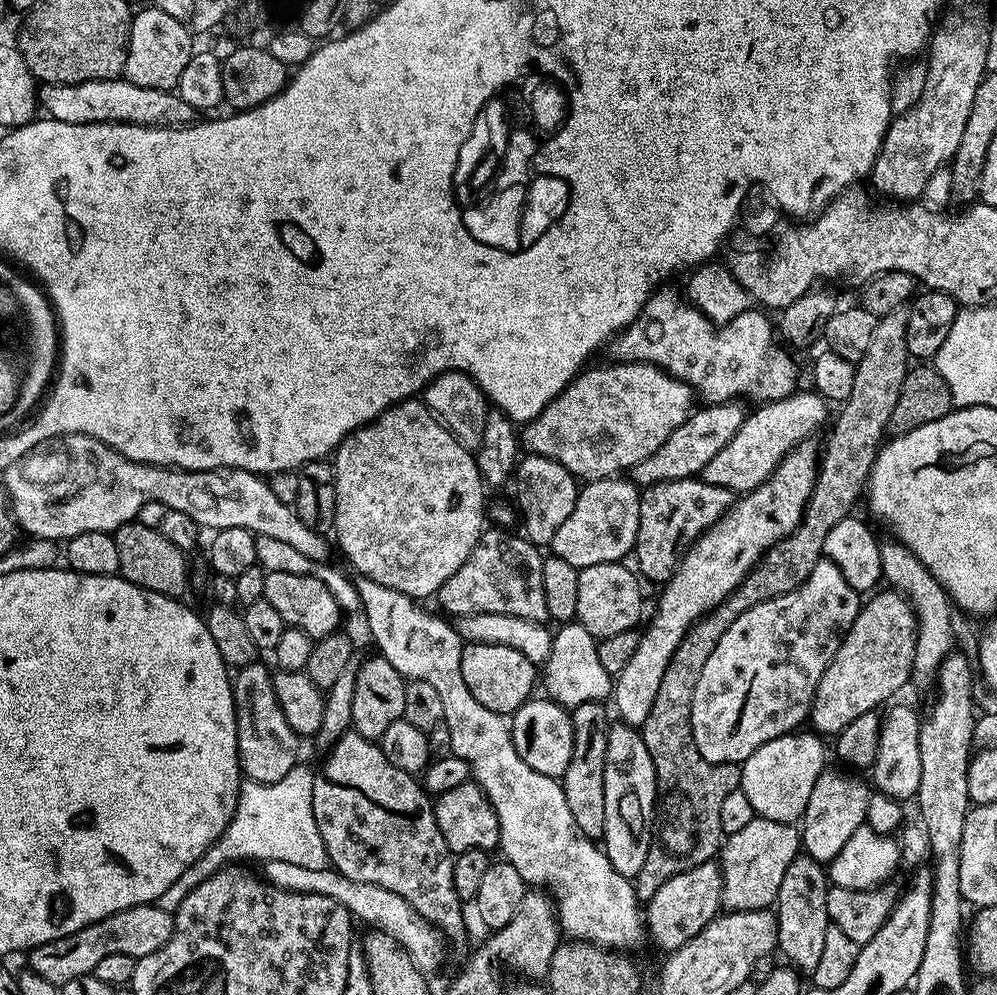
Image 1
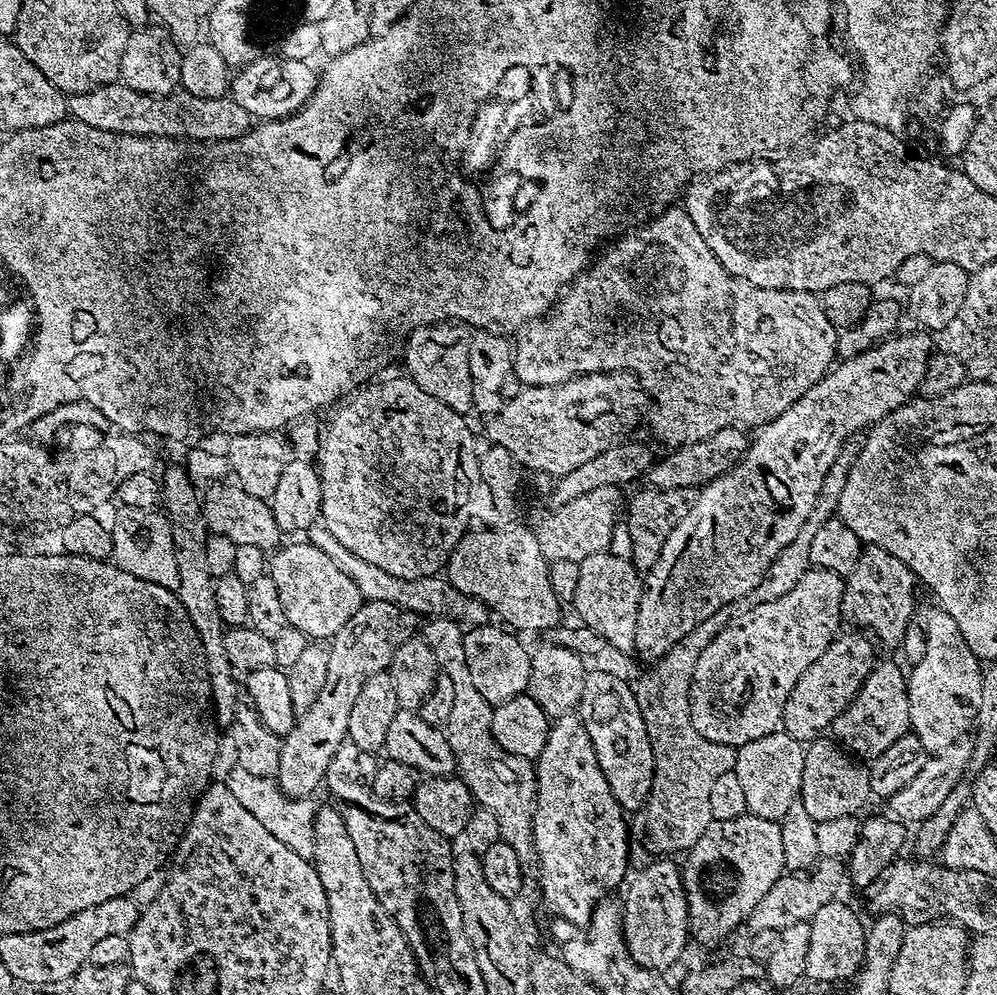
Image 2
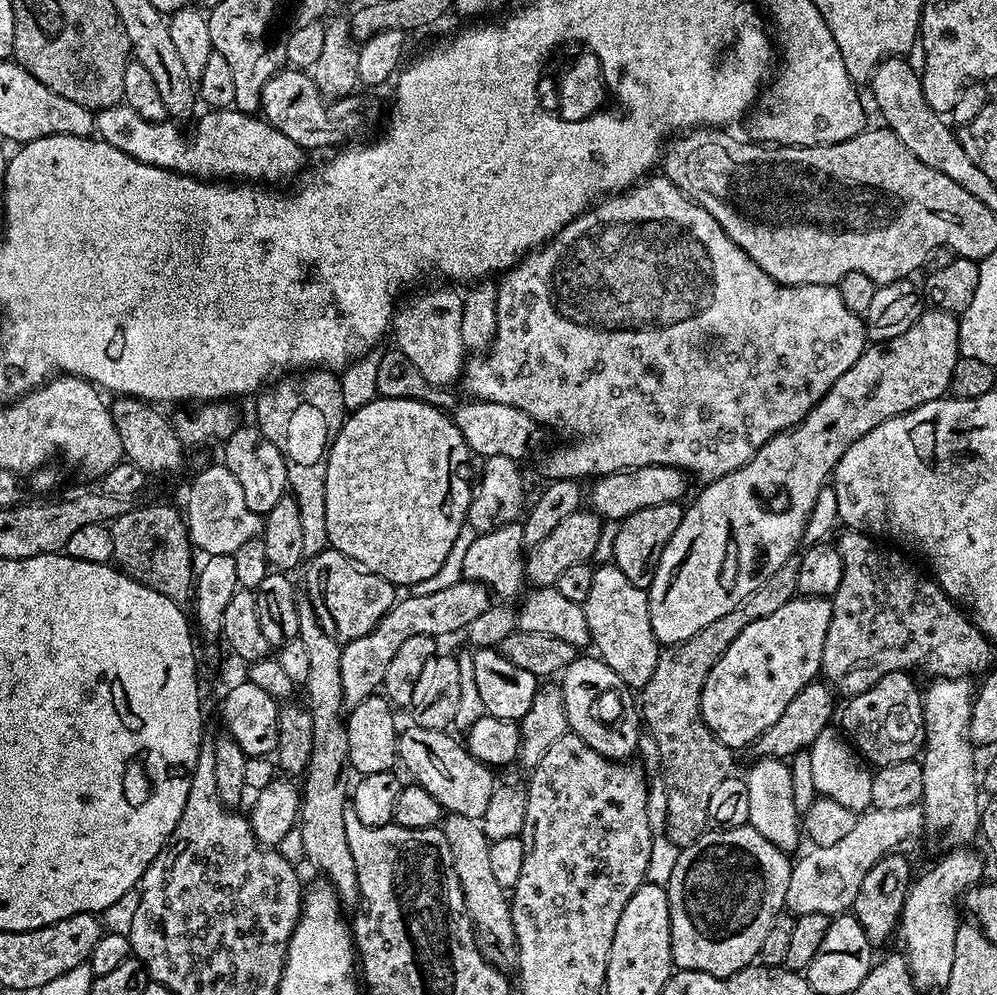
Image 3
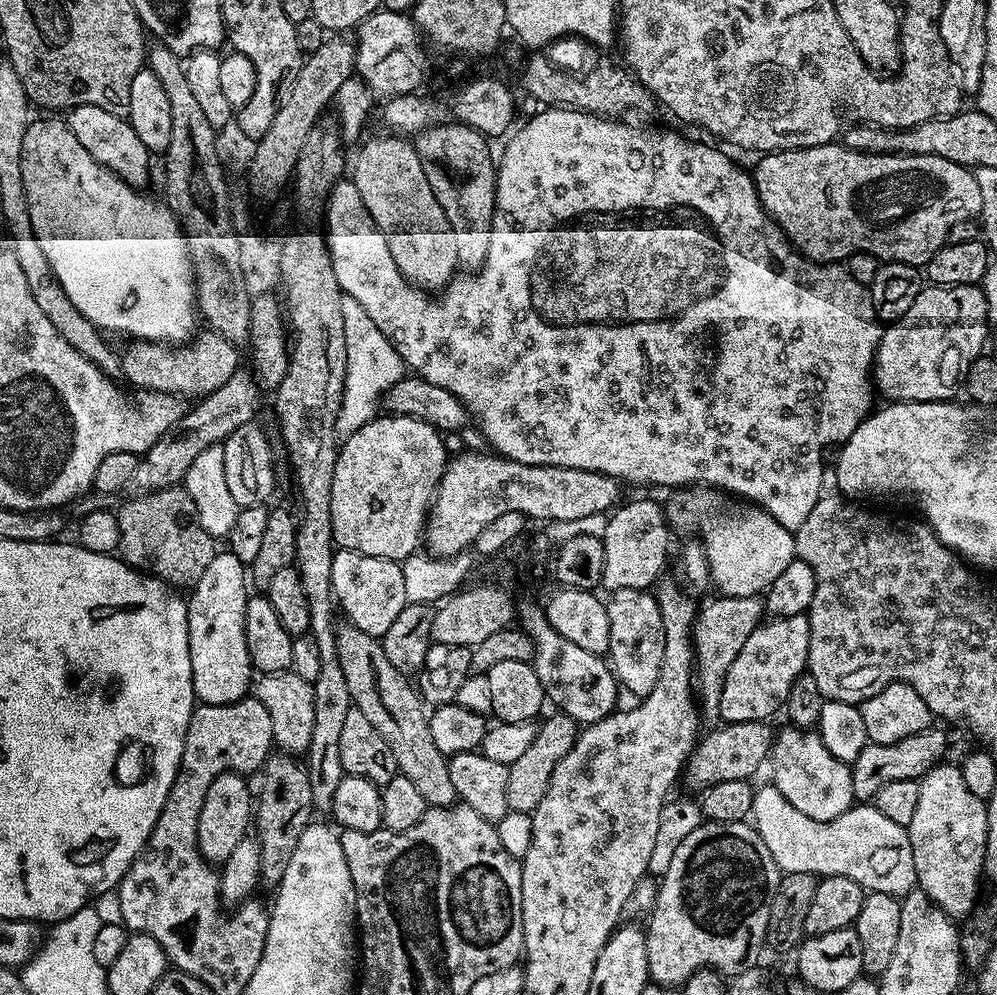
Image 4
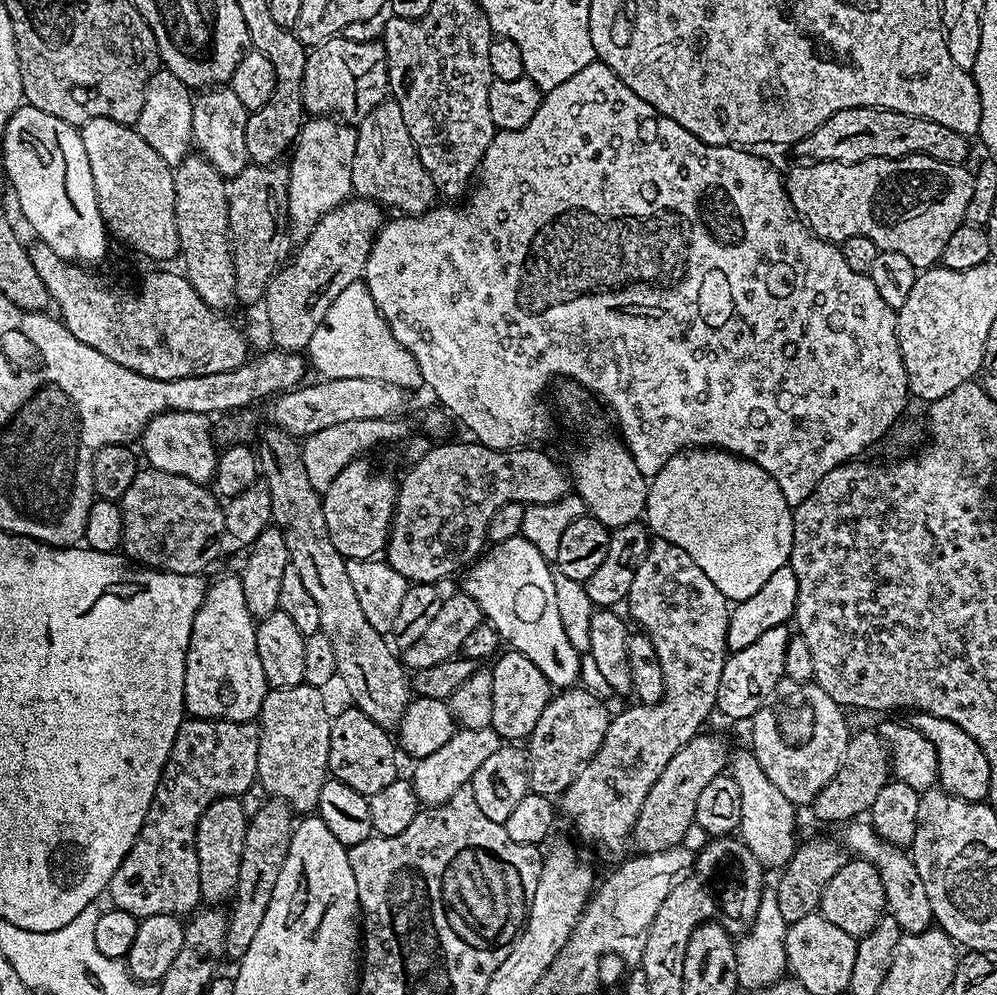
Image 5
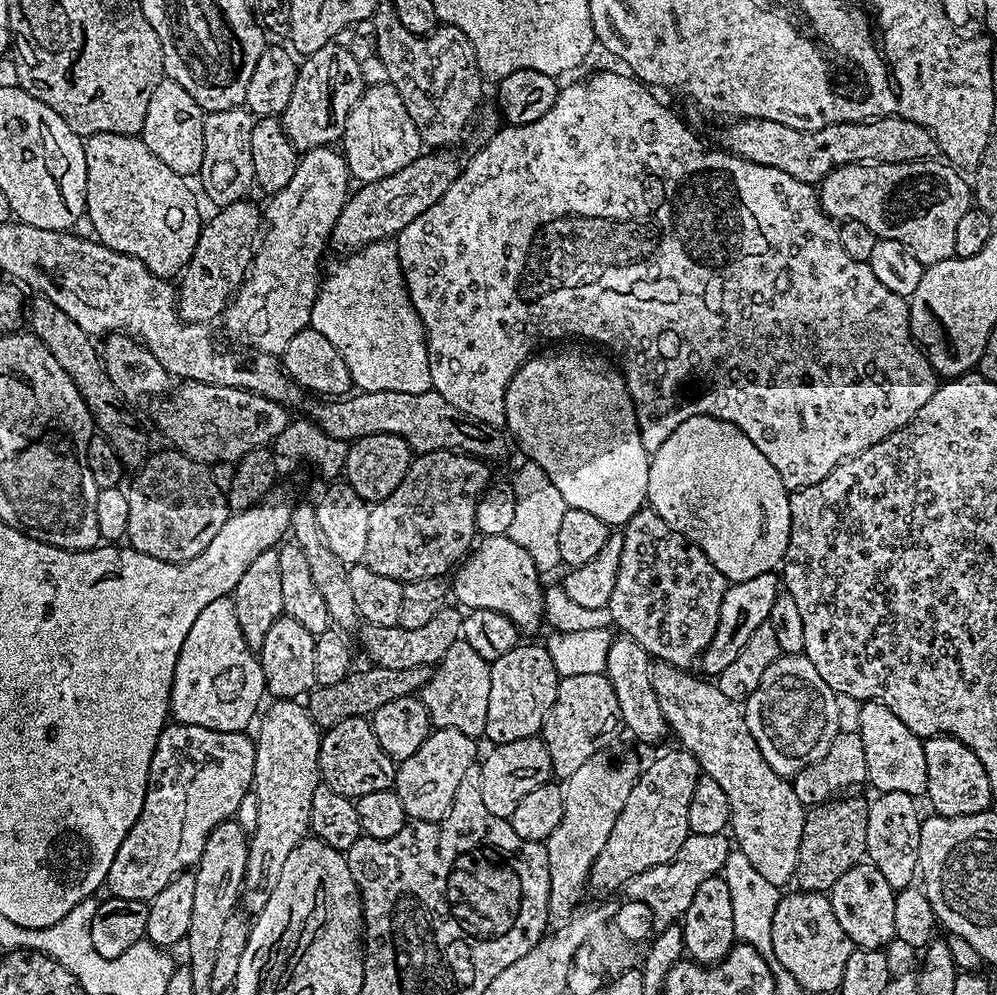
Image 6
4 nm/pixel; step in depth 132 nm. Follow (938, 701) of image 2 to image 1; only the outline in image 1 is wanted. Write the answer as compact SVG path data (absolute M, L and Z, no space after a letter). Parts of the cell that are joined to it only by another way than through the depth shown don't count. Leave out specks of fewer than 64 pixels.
M899 542L881 543L880 557L882 558L882 577L889 580L895 591L907 596L916 612L916 650L914 662L912 663L913 685L924 688L933 683L937 672L940 671L940 664L953 651L952 644L952 612L954 605L948 592L930 574L926 566L910 550Z

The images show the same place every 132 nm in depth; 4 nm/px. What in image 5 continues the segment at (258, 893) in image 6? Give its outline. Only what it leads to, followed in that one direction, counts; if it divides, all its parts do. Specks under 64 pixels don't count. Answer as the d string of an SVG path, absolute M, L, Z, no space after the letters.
M302 683L289 688L273 688L262 702L258 717L260 745L256 779L274 800L283 800L293 813L312 814L318 806L318 794L330 778L330 730L333 717L324 709L324 692Z

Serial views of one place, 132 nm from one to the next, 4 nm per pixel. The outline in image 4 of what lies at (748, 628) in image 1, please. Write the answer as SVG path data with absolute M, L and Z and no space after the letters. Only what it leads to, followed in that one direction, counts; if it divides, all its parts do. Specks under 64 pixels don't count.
M807 615L777 616L761 623L754 634L746 638L746 646L742 646L738 658L734 658L720 686L718 707L721 721L730 724L751 720L767 721L768 716L781 711L795 680L806 672L809 646L810 622Z

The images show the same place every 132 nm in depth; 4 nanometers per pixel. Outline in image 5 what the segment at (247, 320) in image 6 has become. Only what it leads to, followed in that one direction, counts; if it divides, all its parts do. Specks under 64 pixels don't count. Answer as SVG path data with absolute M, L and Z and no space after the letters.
M308 118L300 125L300 134L290 152L292 165L287 165L288 183L286 201L288 200L288 228L297 242L303 242L318 226L318 222L330 210L353 195L352 167L356 153L356 129L336 118Z

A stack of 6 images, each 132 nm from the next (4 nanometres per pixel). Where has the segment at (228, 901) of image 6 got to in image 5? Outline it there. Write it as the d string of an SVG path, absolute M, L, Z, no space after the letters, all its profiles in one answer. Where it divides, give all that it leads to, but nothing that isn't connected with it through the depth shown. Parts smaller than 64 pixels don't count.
M224 797L208 804L196 824L195 848L199 890L205 903L220 904L220 901L227 901L235 893L248 821L239 797Z

